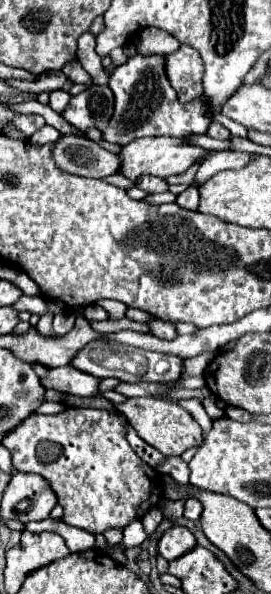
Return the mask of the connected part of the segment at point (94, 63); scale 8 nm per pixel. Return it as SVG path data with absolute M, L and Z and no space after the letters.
M90 31L78 39L78 61L88 71L94 85L108 85L110 73L104 71L100 57L94 51L94 35Z

